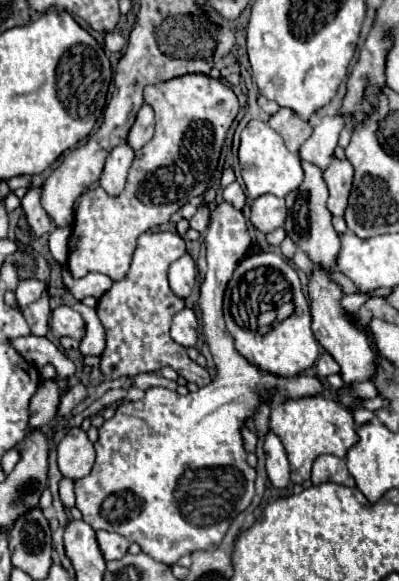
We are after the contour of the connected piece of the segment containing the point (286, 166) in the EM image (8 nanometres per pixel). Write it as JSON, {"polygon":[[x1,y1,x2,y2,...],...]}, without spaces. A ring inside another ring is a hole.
{"polygon":[[250,121,242,135,240,135,240,149,238,149,238,157,240,157,240,175,244,179,246,191,252,199,272,193,276,197,286,197,290,191,294,191,296,187,300,187,304,173,300,167,300,157,296,153,290,153,284,145,284,139,264,121]]}

